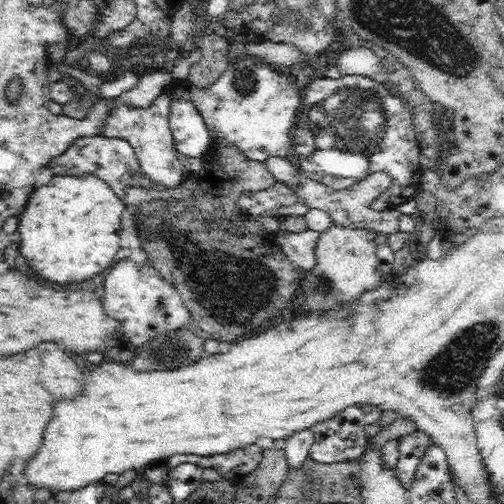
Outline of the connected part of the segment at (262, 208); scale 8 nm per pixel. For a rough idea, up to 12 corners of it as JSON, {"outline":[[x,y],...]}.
{"outline":[[286,183],[245,191],[236,198],[249,216],[302,203]]}

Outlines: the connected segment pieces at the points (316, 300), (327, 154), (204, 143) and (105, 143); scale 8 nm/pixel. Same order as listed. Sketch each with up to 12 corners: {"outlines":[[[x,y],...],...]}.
{"outlines":[[[318,233],[314,268],[293,311],[324,315],[386,279],[378,233]],[[315,78],[291,146],[339,191],[385,172],[416,196],[413,115],[380,78]],[[172,100],[168,123],[177,152],[204,160],[212,148],[190,100]],[[76,138],[48,165],[92,174],[122,201],[126,187],[159,188],[123,138]]]}

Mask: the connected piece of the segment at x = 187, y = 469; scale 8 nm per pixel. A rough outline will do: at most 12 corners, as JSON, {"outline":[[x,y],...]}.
{"outline":[[178,462],[166,487],[176,502],[203,481],[201,466]]}

